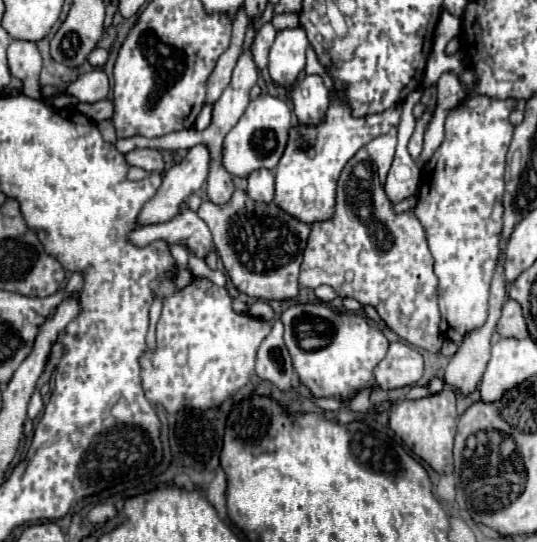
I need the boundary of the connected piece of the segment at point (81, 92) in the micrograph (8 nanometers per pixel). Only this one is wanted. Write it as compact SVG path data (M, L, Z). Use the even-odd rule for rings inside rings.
M92 70L78 74L76 80L72 80L66 88L66 94L78 98L80 102L98 102L108 96L110 84L108 76L102 70Z

